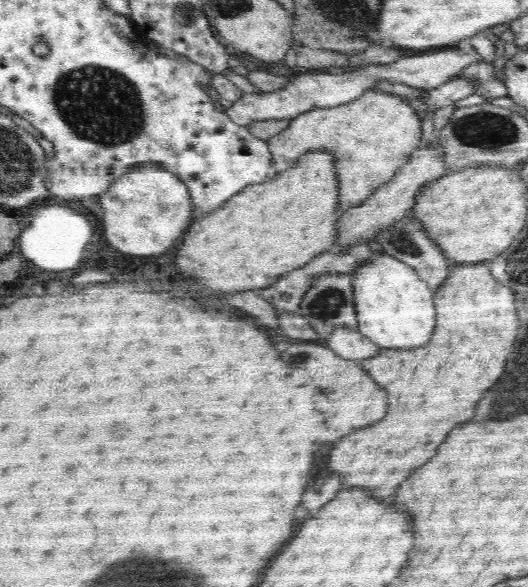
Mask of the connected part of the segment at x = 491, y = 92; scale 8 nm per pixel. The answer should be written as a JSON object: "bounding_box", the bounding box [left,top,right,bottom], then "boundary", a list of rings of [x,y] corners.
{"bounding_box":[457,61,508,98],"boundary":[[[482,61],[481,63],[471,64],[466,67],[457,78],[469,78],[475,82],[475,94],[500,98],[508,96],[508,89],[502,79],[496,77],[496,71],[492,63]]]}

